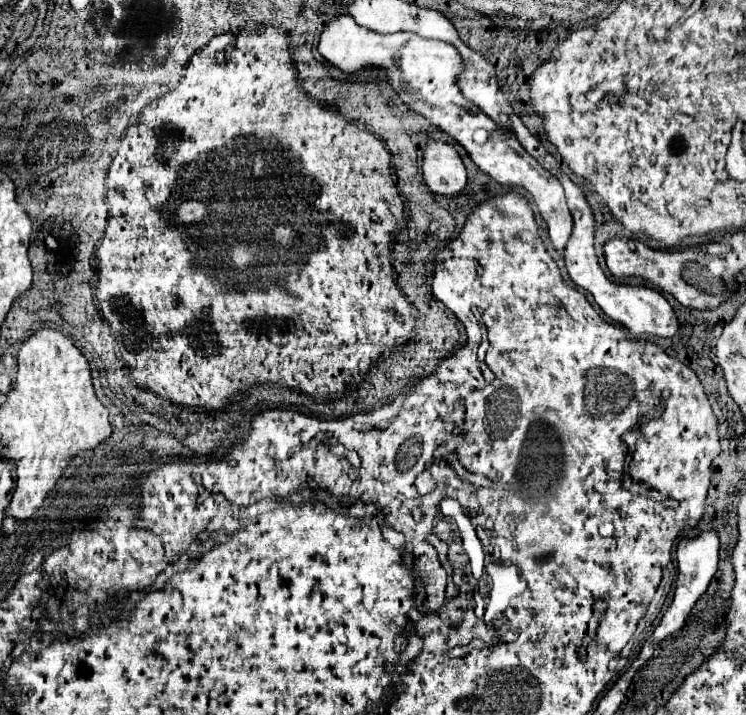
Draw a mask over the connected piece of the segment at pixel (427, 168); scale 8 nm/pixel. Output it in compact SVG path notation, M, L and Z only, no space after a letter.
M431 140L423 154L425 184L447 198L463 194L467 186L467 172L457 150L441 140Z

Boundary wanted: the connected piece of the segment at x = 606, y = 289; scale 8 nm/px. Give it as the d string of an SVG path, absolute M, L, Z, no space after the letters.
M555 168L553 174L559 178L559 182L565 188L565 196L567 196L567 206L571 210L573 216L573 232L565 244L563 256L565 256L565 266L567 266L567 274L571 276L571 280L593 294L593 300L597 302L597 306L615 322L619 322L621 326L627 328L627 332L631 336L639 336L639 334L655 334L655 336L663 336L669 338L679 330L679 322L677 316L673 312L673 308L669 306L669 302L661 296L661 292L647 288L647 286L625 286L625 284L617 284L613 280L609 280L605 276L605 272L599 266L595 248L593 248L593 212L591 206L587 204L581 188L577 184L573 184L569 180L569 176L563 174L563 170Z

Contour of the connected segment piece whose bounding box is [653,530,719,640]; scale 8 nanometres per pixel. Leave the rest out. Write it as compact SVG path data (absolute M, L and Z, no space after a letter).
M713 530L701 532L693 540L681 540L679 542L679 546L677 546L677 572L679 574L677 574L677 584L675 584L675 596L673 596L671 606L663 614L659 626L653 632L655 640L661 640L661 638L677 632L685 624L691 608L695 606L699 596L707 590L713 574L717 572L717 562L719 562L719 538L717 538L717 532L713 532Z

